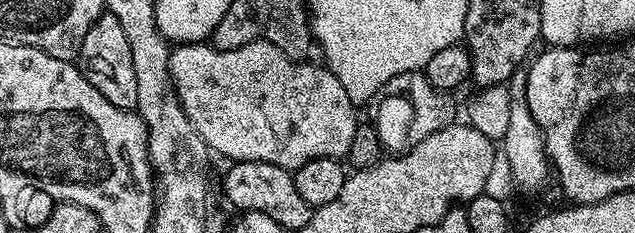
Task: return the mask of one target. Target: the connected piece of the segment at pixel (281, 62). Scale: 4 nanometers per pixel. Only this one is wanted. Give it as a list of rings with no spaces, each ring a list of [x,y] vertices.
[[[260,39],[251,41],[238,50],[221,51],[214,49],[209,43],[181,43],[170,52],[169,55],[169,74],[173,80],[173,86],[177,89],[177,98],[181,100],[183,111],[187,115],[187,119],[195,127],[195,131],[205,140],[205,144],[209,146],[214,154],[222,153],[225,157],[230,157],[230,162],[239,161],[266,161],[272,165],[278,165],[287,170],[295,170],[303,163],[307,163],[311,159],[319,159],[320,157],[344,158],[351,147],[351,138],[355,135],[359,118],[355,110],[355,103],[347,95],[347,91],[343,91],[343,83],[339,83],[339,79],[335,79],[335,75],[328,67],[317,65],[300,65],[297,61],[292,61],[292,56],[288,52],[280,49],[279,46],[273,45],[269,39]]]

